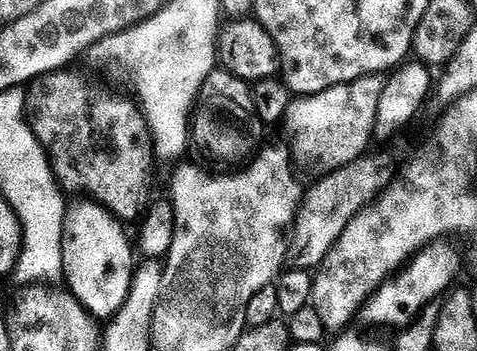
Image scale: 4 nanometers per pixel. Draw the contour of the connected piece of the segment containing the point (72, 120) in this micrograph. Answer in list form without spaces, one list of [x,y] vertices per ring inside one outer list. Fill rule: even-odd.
[[[69,72],[54,73],[48,82],[49,87],[41,98],[41,118],[45,123],[41,130],[39,126],[39,137],[53,163],[53,174],[57,177],[58,186],[69,196],[86,194],[89,197],[86,199],[104,206],[122,223],[136,223],[146,213],[151,202],[149,193],[153,190],[153,162],[155,163],[153,139],[140,105],[132,97],[129,99],[120,98],[117,94],[101,94],[99,87],[81,82],[69,75]]]

